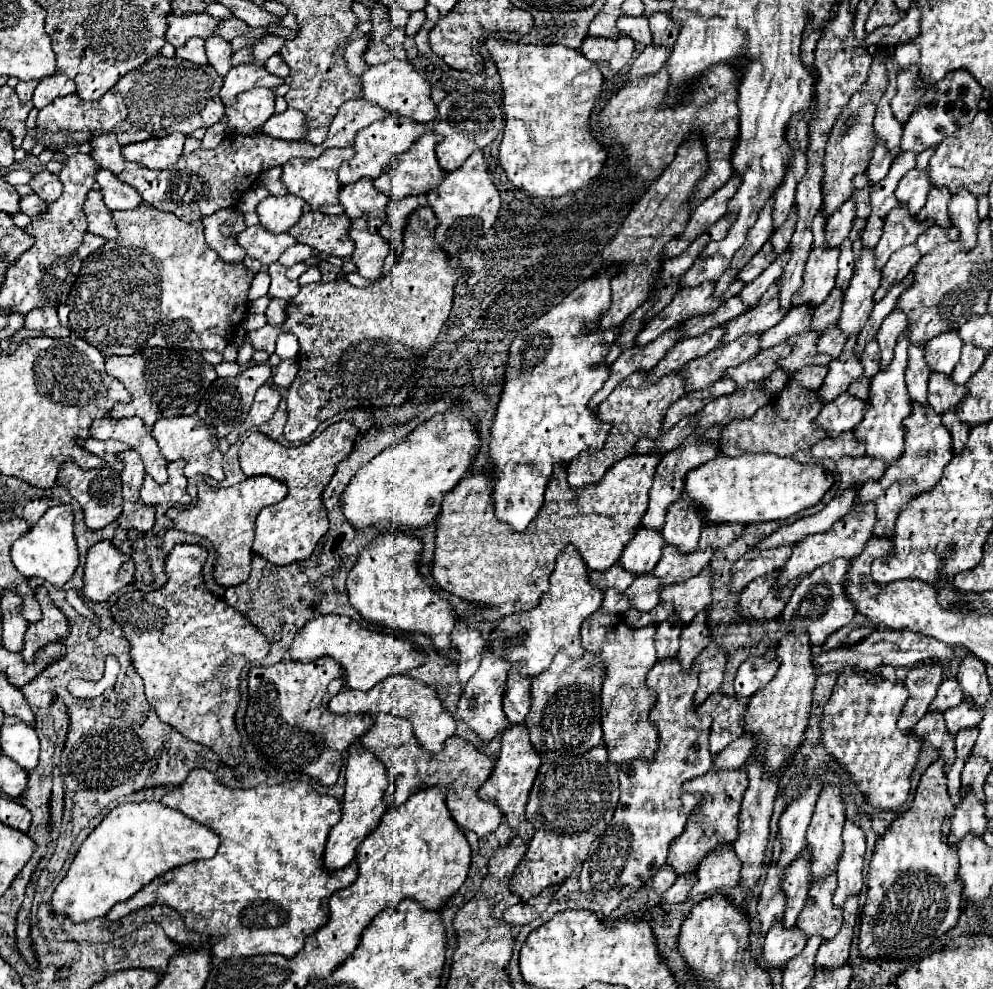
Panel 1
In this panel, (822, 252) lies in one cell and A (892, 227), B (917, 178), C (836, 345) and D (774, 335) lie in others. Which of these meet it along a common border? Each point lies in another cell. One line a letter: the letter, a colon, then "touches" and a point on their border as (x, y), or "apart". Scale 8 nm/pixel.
A: apart
B: apart
C: apart
D: touches (804, 303)

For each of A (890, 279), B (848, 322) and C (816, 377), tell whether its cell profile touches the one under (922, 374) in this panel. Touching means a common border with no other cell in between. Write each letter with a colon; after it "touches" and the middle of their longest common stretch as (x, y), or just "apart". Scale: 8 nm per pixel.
A: apart
B: apart
C: apart

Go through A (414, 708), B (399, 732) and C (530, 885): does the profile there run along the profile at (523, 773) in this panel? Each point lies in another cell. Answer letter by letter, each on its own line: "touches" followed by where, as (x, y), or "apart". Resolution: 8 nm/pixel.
A: apart
B: touches (486, 800)
C: touches (531, 789)

